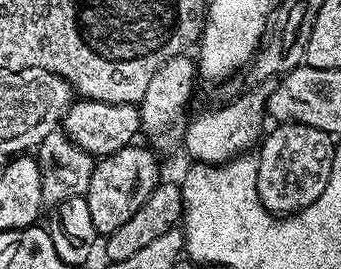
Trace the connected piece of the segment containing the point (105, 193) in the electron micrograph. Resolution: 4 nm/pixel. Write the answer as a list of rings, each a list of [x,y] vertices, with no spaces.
[[[137,145],[119,148],[119,152],[96,159],[93,163],[91,184],[87,184],[87,192],[83,196],[98,235],[107,236],[115,232],[115,228],[123,228],[123,224],[127,224],[127,220],[131,220],[131,216],[143,208],[143,200],[147,200],[147,196],[151,196],[162,181],[158,155],[148,145]]]

